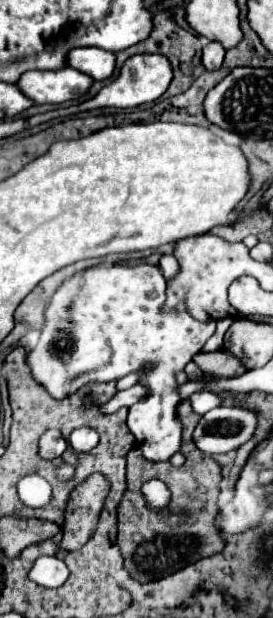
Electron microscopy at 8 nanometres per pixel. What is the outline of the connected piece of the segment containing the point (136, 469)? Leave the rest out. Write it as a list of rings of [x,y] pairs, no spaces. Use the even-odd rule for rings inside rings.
[[[184,414],[182,454],[186,456],[186,462],[180,468],[168,464],[152,464],[142,456],[140,448],[132,448],[132,452],[128,452],[126,492],[118,504],[118,546],[124,558],[124,570],[142,584],[166,578],[184,566],[208,558],[224,548],[224,540],[220,538],[216,526],[216,498],[222,478],[220,466],[194,446],[192,430],[196,424],[196,414]],[[152,478],[162,480],[172,492],[168,506],[162,510],[148,508],[142,494],[142,484]]]

